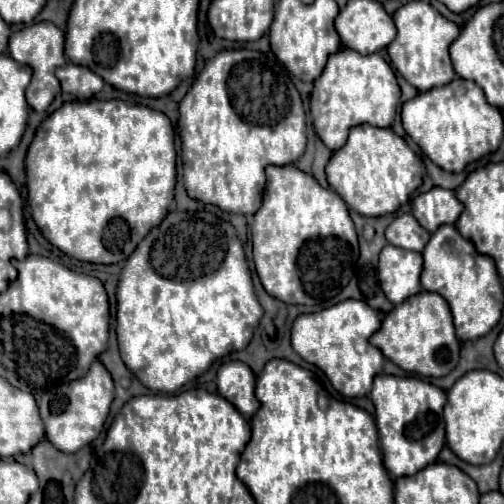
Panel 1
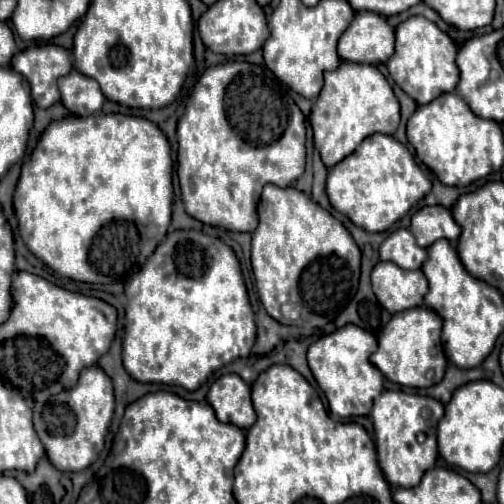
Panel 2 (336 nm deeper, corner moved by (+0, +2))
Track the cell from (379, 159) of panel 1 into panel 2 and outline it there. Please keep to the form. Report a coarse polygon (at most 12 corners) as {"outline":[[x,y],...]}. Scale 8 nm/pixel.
{"outline":[[364,138],[330,168],[330,204],[384,232],[430,192],[402,142]]}

